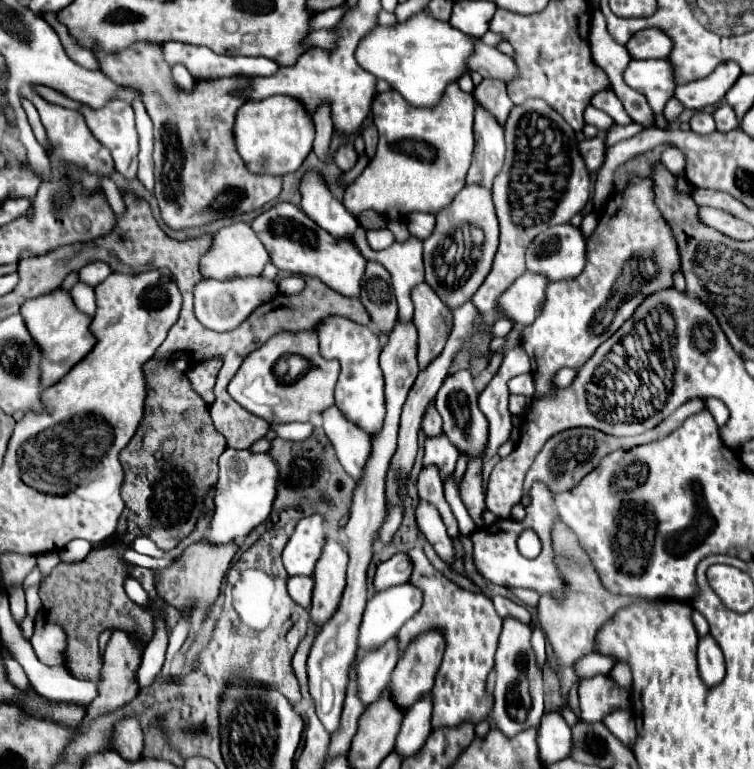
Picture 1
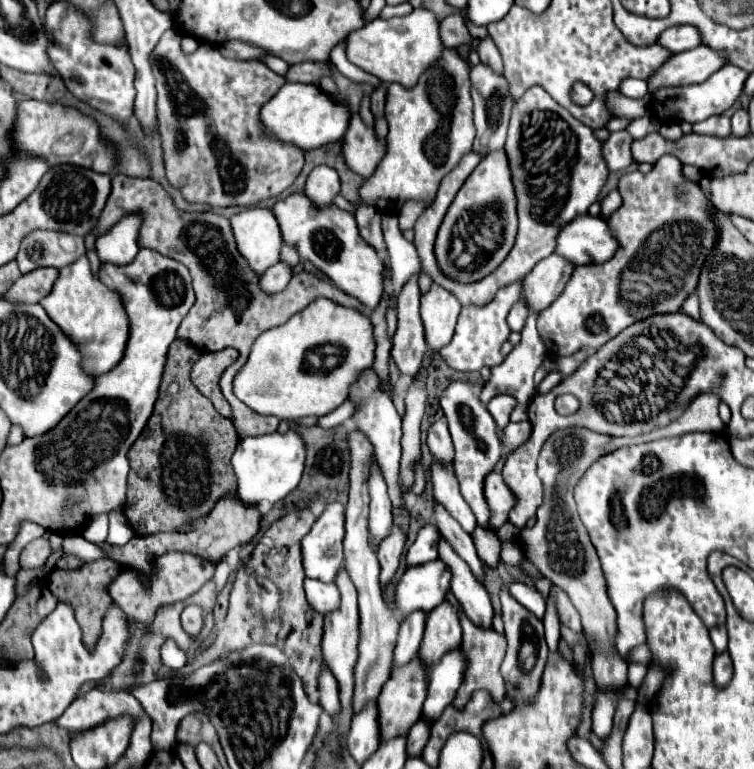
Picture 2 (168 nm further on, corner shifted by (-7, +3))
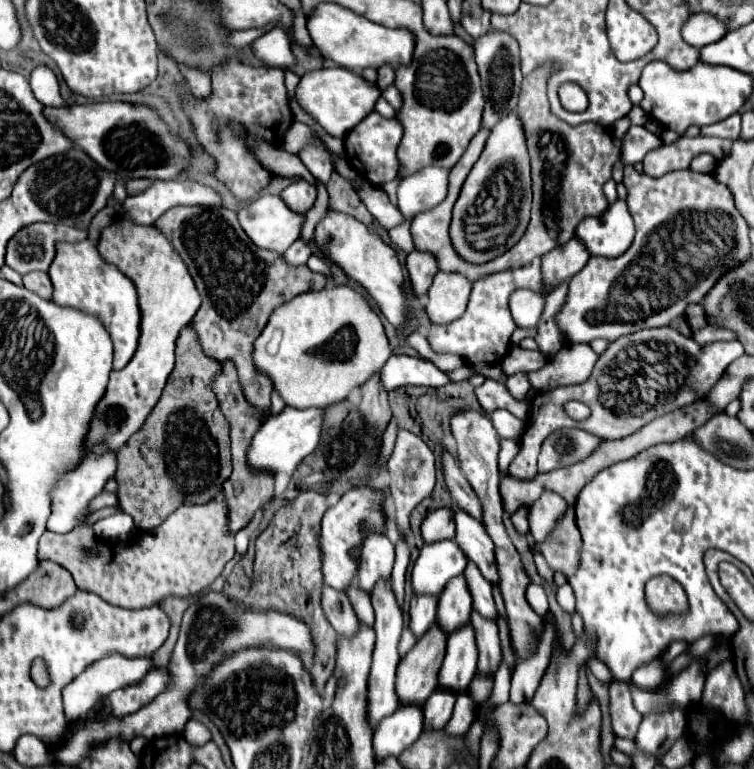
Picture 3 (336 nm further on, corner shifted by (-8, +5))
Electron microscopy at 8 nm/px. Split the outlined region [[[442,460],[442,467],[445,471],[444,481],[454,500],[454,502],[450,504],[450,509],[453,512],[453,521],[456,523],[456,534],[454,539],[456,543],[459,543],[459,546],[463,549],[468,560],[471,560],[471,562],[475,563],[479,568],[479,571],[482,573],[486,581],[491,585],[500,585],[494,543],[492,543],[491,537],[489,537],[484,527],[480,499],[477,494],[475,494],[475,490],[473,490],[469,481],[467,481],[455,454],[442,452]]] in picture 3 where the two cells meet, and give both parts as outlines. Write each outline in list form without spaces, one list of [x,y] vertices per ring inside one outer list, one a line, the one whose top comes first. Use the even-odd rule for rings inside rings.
[[[442,452],[442,460],[442,467],[445,471],[444,481],[452,495],[453,503],[461,507],[463,512],[471,515],[471,518],[484,524],[480,499],[475,494],[475,490],[473,490],[469,481],[467,481],[459,460],[457,460],[455,454],[450,452]]]
[[[450,504],[453,521],[456,523],[455,541],[459,543],[468,560],[479,568],[491,585],[500,585],[500,576],[494,552],[494,543],[487,534],[484,524],[471,518],[461,507]]]

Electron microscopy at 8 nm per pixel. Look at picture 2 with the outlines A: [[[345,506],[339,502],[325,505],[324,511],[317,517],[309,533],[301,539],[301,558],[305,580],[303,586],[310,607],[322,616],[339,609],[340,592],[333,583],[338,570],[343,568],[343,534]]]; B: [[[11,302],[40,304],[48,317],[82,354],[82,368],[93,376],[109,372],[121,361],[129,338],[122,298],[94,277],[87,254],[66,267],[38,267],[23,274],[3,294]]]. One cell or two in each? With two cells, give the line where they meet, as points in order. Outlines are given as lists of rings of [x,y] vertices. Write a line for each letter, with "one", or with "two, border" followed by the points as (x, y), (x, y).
A: two, border (305, 578), (311, 577), (327, 583), (332, 582)
B: two, border (59, 270), (52, 287), (39, 303)

